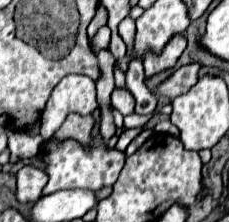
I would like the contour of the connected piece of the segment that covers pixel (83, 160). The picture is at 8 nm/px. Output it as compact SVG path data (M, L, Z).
M99 109L95 111L97 125L95 125L95 137L93 147L83 147L77 141L49 141L45 145L45 151L39 155L39 159L47 165L45 173L49 175L49 183L43 189L43 195L51 195L61 189L93 189L99 191L107 185L113 185L123 169L125 153L117 149L107 149L101 135L99 135Z

